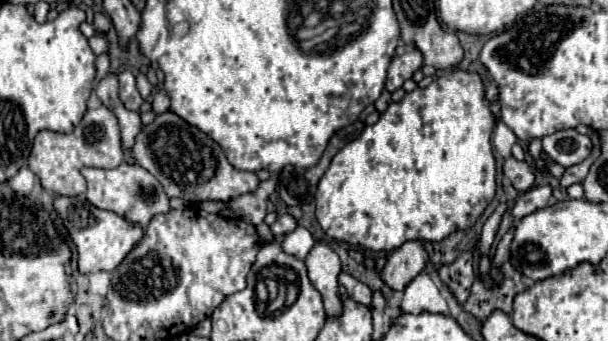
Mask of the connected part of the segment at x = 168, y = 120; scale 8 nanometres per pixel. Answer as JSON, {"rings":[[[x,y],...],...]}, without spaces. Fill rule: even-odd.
{"rings":[[[173,111],[159,113],[159,115],[155,115],[155,119],[149,125],[141,127],[141,131],[137,133],[135,143],[131,147],[131,155],[141,167],[145,167],[149,173],[153,173],[157,177],[157,181],[167,189],[169,197],[179,197],[179,199],[185,199],[185,201],[229,201],[229,199],[235,199],[243,193],[255,191],[257,185],[259,185],[259,179],[257,179],[255,173],[237,171],[227,161],[223,149],[207,133],[189,125],[187,121],[183,121]]]}

